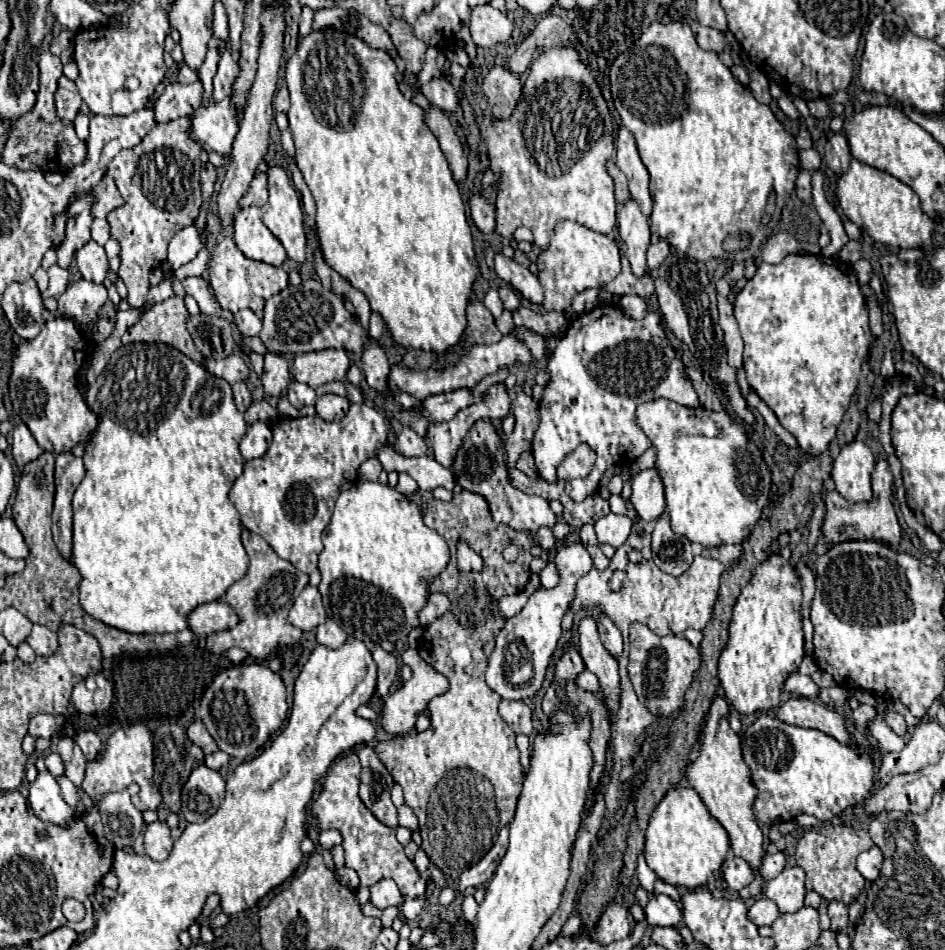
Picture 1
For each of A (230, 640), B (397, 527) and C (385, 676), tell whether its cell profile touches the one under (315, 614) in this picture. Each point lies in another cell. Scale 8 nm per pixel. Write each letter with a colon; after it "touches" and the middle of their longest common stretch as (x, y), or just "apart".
A: touches (291, 607)
B: touches (322, 601)
C: apart

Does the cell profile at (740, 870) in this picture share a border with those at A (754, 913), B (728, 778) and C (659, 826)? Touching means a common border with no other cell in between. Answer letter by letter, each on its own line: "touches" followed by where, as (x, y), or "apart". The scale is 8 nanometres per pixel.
A: apart
B: touches (749, 867)
C: touches (722, 865)

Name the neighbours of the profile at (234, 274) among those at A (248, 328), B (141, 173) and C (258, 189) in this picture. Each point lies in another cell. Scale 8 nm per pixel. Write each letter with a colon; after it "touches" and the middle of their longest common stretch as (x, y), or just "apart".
A: touches (251, 311)
B: apart
C: apart

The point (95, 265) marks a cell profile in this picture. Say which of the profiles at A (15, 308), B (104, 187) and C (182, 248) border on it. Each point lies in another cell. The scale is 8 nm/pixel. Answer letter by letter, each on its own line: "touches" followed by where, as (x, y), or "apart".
A: apart
B: apart
C: apart

